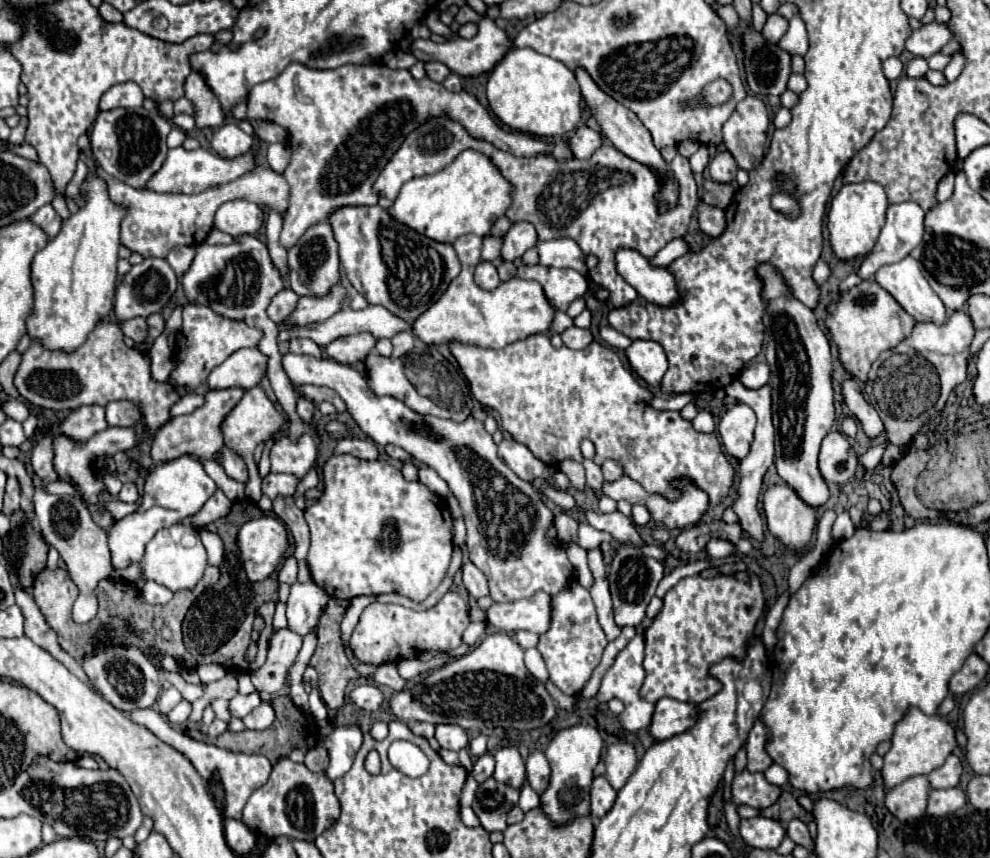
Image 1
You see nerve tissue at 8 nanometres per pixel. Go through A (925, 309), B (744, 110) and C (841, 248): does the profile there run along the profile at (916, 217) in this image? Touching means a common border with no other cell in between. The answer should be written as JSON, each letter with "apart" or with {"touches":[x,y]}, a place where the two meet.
{"A":{"touches":[889,263]},"B":"apart","C":{"touches":[881,229]}}

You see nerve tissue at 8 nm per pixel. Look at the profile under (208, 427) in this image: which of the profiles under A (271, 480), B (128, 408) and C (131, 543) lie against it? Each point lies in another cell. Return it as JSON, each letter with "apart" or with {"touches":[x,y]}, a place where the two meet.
{"A":"apart","B":"apart","C":{"touches":[182,455]}}

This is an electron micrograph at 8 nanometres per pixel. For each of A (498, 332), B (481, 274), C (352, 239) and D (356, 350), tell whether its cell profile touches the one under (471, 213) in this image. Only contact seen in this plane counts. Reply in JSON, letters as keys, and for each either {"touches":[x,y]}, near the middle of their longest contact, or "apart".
{"A":{"touches":[467,233]},"B":"apart","C":{"touches":[417,231]},"D":"apart"}

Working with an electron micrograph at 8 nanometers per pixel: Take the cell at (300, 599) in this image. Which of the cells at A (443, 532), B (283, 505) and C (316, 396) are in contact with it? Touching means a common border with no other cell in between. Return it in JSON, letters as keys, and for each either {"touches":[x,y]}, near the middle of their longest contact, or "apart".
{"A":{"touches":[320,587]},"B":{"touches":[303,582]},"C":"apart"}

